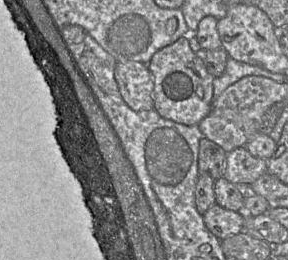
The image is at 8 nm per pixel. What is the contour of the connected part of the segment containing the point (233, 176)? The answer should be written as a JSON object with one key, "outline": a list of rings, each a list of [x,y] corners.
{"outline":[[[245,146],[227,153],[223,174],[223,178],[227,181],[235,185],[251,185],[265,173],[267,173],[267,160],[252,156]]]}

